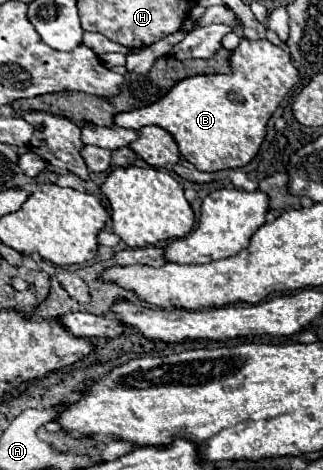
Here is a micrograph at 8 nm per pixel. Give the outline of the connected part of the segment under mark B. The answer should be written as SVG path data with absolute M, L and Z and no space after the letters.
M243 38L241 46L231 52L229 66L229 76L209 74L179 80L155 104L117 114L115 124L133 130L141 130L149 124L165 128L179 144L181 156L203 172L217 172L249 164L265 140L269 118L299 80L299 72L291 64L291 56L265 38Z

